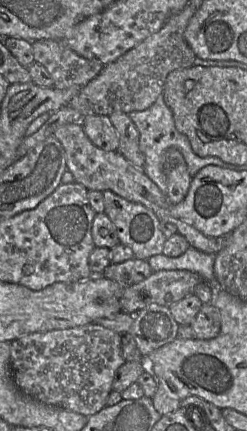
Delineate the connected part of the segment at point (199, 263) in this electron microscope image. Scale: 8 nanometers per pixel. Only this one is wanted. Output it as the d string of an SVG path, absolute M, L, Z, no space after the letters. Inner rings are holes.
M190 247L187 251L185 251L182 255L178 257L169 257L163 254L159 254L150 257L149 259L147 259L147 262L149 263L154 272L162 270L188 270L191 272L195 272L202 277L204 282L207 282L210 285L215 285L217 289L217 281L214 272L215 260L216 254L205 253L193 247Z

